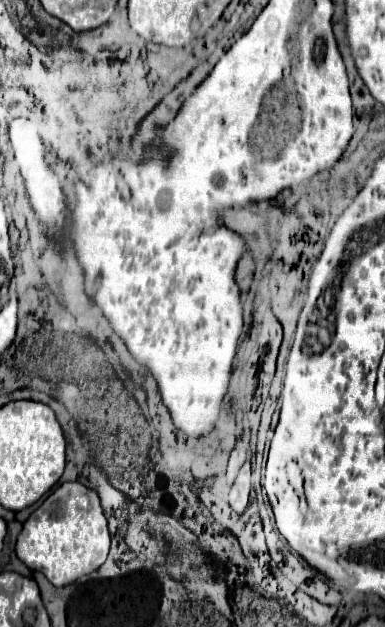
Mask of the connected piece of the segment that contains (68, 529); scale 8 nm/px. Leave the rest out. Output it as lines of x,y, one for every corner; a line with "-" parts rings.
62,483
28,517
16,541
18,559
30,569
40,571
54,587
64,587
96,571
108,557
110,533
96,491
82,483

